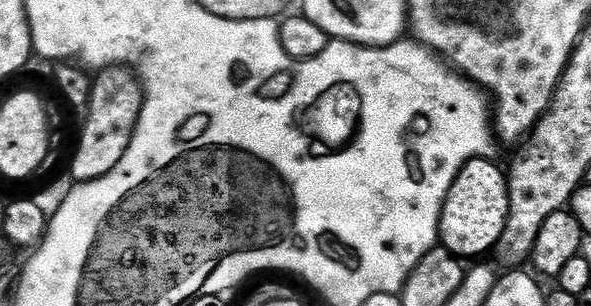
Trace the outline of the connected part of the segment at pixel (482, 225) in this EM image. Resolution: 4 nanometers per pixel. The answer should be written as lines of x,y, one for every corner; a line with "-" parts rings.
477,157
474,161
468,161
459,171
455,183
445,200
445,206
441,212
441,232
439,241
446,249
450,249
455,256
462,259
477,257
485,253
489,248
500,242
503,231
509,222
509,178
504,168
496,165
496,160

